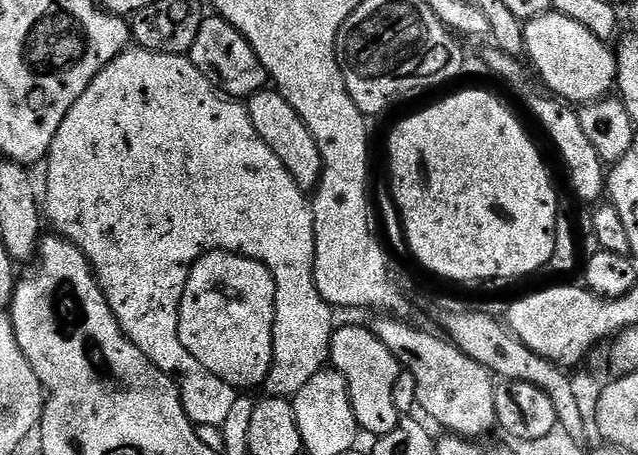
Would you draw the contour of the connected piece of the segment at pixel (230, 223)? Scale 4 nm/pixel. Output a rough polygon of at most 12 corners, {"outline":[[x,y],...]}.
{"outline":[[121,52],[71,105],[43,215],[196,426],[179,341],[210,251],[275,281],[296,393],[330,362],[306,192],[184,55]]}

